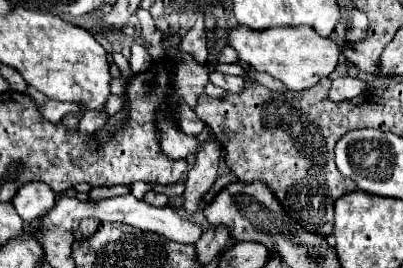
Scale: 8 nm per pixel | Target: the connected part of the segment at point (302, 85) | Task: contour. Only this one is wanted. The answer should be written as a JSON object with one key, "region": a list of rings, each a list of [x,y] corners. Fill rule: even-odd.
{"region":[[[235,26],[229,32],[229,42],[237,50],[241,62],[253,66],[259,72],[271,74],[273,78],[281,80],[289,90],[305,90],[315,86],[315,82],[329,76],[337,68],[341,56],[339,44],[335,44],[331,38],[315,34],[315,30],[309,26],[279,26],[263,32]]]}

